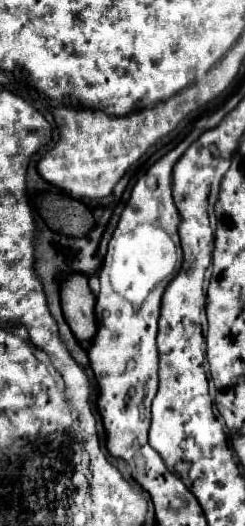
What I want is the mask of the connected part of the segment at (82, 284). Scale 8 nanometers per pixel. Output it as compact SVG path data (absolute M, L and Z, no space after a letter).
M84 273L68 275L60 285L60 305L64 319L80 343L88 343L96 333L94 295Z

